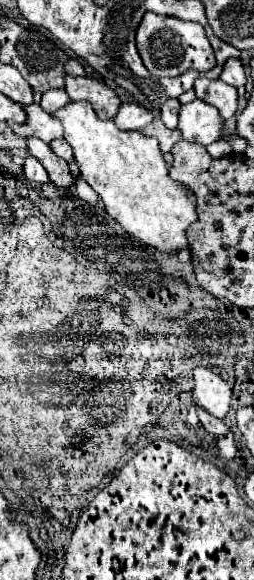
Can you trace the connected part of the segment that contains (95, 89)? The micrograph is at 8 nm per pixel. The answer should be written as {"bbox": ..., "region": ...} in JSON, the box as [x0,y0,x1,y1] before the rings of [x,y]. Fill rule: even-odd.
{"bbox":[66,76,122,118],"region":[[[66,76],[66,92],[70,100],[86,100],[94,106],[100,118],[114,118],[122,100],[118,94],[100,80],[88,76]]]}

